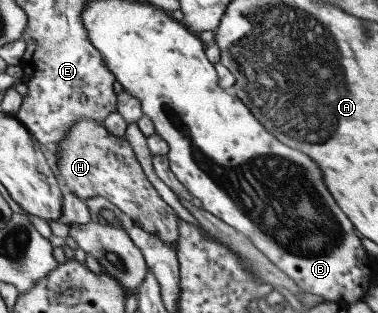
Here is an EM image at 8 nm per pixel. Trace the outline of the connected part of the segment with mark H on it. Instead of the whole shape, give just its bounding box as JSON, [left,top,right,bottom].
[50,117,178,248]

